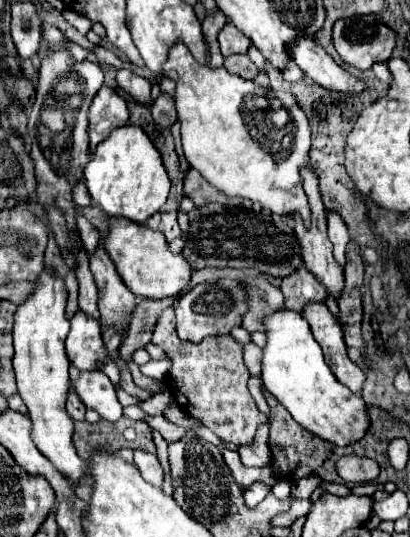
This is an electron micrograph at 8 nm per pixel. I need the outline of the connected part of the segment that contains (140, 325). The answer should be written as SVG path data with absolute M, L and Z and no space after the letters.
M181 295L169 297L169 299L139 299L139 303L137 303L137 315L133 315L133 323L129 327L129 335L125 337L125 343L119 349L119 355L123 359L129 359L133 351L145 347L151 341L153 327L157 323L157 319L179 297Z

